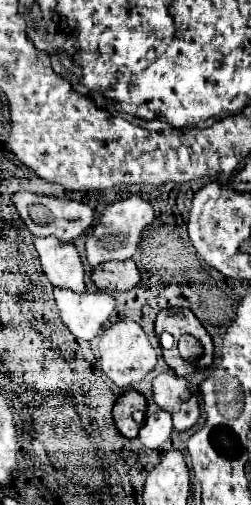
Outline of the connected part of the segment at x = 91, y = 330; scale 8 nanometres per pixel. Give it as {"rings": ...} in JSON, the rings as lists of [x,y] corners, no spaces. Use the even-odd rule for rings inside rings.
{"rings":[[[54,288],[54,298],[60,310],[62,322],[78,340],[94,340],[104,322],[112,316],[116,300],[108,292],[74,294],[70,290]]]}

